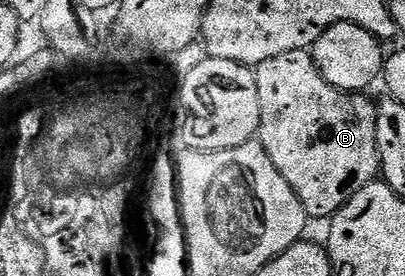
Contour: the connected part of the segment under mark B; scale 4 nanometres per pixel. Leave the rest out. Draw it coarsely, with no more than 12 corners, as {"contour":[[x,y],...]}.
{"contour":[[310,50],[255,70],[256,138],[311,219],[379,177],[376,105]]}

